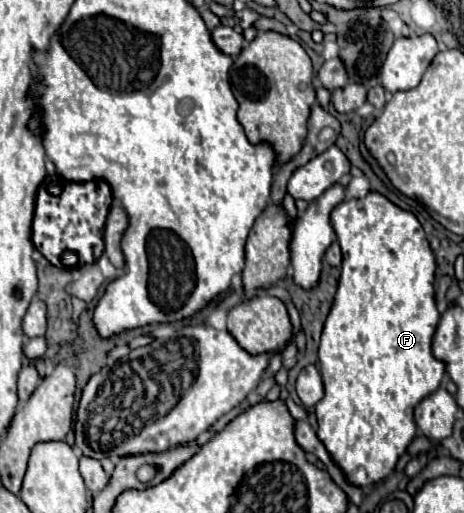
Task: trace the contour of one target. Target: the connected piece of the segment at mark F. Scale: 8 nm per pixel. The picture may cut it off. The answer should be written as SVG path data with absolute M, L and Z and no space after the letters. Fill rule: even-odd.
M369 192L365 198L353 198L353 200L341 202L331 212L331 224L335 228L335 234L337 234L337 240L339 240L339 246L343 252L343 262L341 262L341 278L339 278L339 286L335 292L335 300L333 300L327 320L325 320L321 344L319 344L319 362L321 362L321 376L325 382L325 396L315 404L315 414L317 414L317 422L319 422L317 434L319 434L319 440L325 444L325 448L329 450L329 454L333 456L333 460L345 472L347 480L355 486L369 488L375 482L387 478L395 470L399 456L407 450L407 446L411 444L415 430L417 430L415 420L413 420L415 404L419 404L419 400L423 400L427 394L431 394L439 388L443 372L445 372L445 364L441 360L437 360L431 350L431 340L433 340L433 334L435 334L435 328L439 322L439 312L437 312L437 302L435 302L435 268L437 268L437 264L435 264L435 254L429 246L429 240L425 236L421 222L411 212L395 206L389 198L385 198L379 192Z

